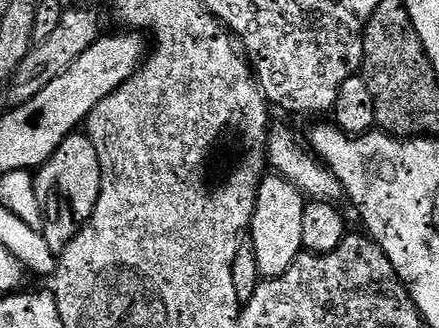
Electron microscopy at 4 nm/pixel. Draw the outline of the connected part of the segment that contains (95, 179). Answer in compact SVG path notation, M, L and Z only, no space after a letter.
M74 132L59 144L57 151L36 171L33 179L35 196L39 200L41 213L40 231L45 235L47 248L61 255L75 240L75 236L91 220L95 212L95 204L101 191L101 165L99 152L95 144L91 144L88 133Z

